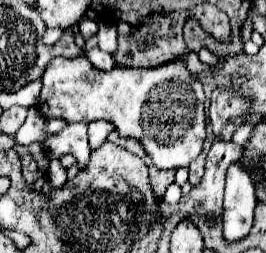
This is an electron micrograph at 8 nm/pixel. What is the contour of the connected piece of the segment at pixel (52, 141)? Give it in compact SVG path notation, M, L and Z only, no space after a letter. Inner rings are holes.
M68 123L62 131L46 137L44 141L44 155L48 161L60 159L62 155L74 155L78 159L78 171L86 169L90 151L88 125L84 123Z

